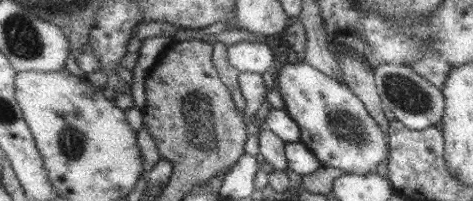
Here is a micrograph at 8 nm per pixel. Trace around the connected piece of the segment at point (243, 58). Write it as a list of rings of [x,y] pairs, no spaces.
[[[241,41],[227,47],[229,63],[241,73],[264,74],[275,67],[275,55],[265,43]]]

